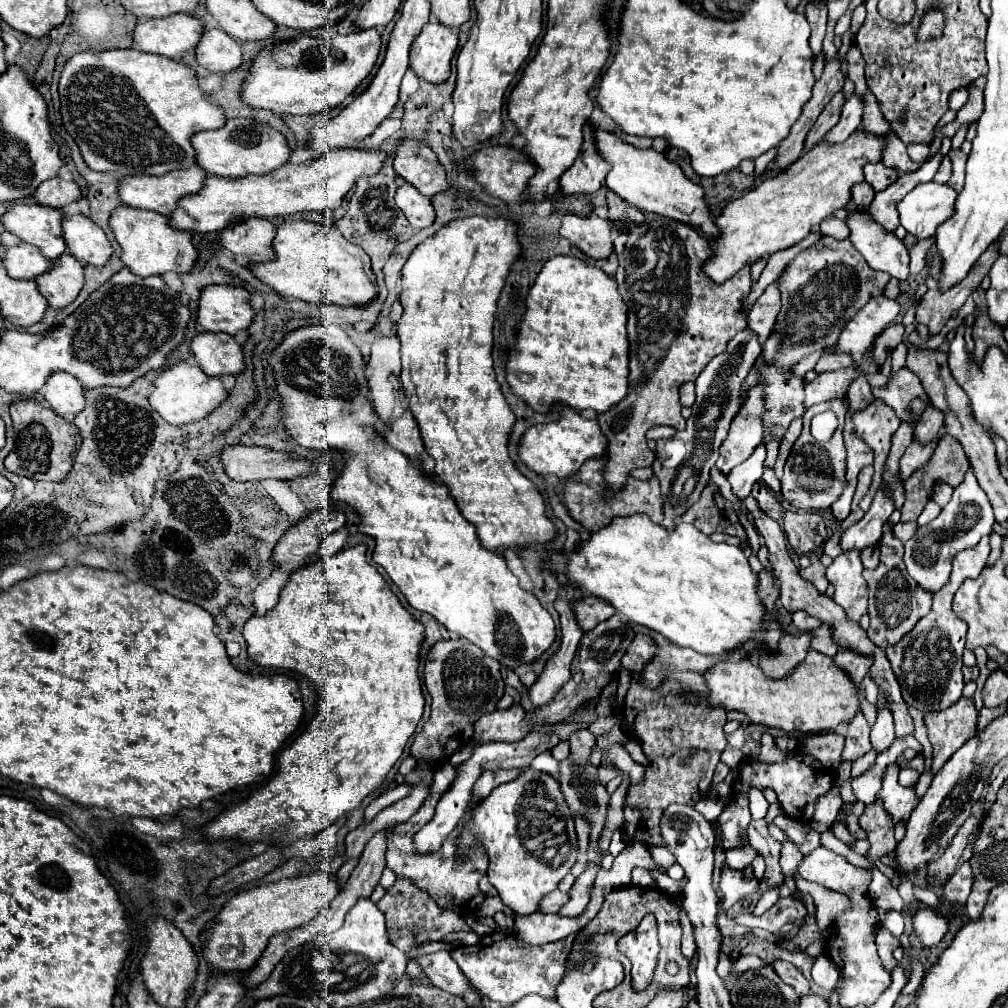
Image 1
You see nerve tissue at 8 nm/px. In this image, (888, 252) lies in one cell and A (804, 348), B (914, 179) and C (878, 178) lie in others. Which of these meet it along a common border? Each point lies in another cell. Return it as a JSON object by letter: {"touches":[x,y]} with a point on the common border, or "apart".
{"A":{"touches":[866,261]},"B":{"touches":[877,223]},"C":"apart"}

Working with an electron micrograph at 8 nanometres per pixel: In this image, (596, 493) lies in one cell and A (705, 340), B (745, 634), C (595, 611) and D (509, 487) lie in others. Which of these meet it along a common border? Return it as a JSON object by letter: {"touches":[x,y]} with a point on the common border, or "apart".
{"A":{"touches":[605,482]},"B":{"touches":[628,515]},"C":"apart","D":"apart"}

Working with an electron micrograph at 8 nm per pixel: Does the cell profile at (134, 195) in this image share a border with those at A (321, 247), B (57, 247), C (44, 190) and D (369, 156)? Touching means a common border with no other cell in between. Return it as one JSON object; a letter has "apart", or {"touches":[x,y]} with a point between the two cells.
{"A":"apart","B":"apart","C":"apart","D":{"touches":[188,195]}}

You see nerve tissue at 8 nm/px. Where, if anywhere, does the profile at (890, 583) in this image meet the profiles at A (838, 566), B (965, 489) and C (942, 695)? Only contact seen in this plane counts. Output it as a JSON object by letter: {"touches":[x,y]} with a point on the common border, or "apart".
{"A":{"touches":[866,589]},"B":{"touches":[910,575]},"C":{"touches":[915,624]}}

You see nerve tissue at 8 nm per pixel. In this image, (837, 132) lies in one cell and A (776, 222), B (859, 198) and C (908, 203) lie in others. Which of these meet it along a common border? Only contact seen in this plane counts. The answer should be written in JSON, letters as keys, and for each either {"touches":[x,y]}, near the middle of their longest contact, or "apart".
{"A":{"touches":[844,139]},"B":"apart","C":"apart"}

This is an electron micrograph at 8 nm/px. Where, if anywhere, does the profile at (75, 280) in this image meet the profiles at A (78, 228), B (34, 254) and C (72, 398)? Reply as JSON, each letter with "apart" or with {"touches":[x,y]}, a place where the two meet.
{"A":{"touches":[75,258]},"B":{"touches":[45,272]},"C":"apart"}

